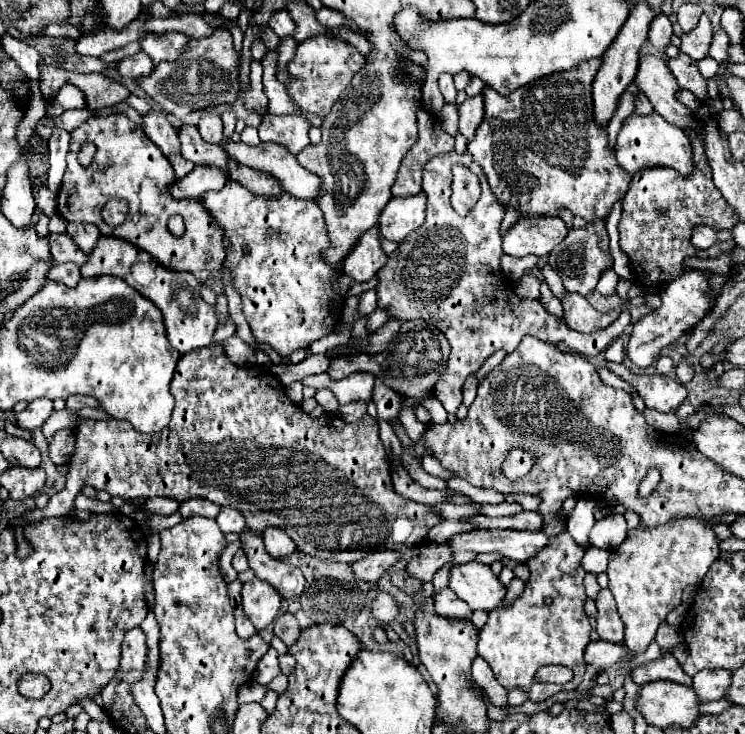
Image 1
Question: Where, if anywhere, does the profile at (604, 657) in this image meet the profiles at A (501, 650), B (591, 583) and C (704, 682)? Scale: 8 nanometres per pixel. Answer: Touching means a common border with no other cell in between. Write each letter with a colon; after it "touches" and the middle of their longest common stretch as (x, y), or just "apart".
A: touches (584, 652)
B: apart
C: apart

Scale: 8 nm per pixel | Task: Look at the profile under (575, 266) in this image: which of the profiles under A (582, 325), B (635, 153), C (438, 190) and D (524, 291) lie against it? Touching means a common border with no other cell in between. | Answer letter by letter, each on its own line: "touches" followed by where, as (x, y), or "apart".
A: touches (576, 292)
B: apart
C: apart
D: apart

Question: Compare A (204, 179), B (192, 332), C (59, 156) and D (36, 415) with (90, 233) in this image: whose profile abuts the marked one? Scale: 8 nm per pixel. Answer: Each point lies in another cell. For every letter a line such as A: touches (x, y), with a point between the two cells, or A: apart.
A: apart
B: touches (94, 246)
C: apart
D: apart

